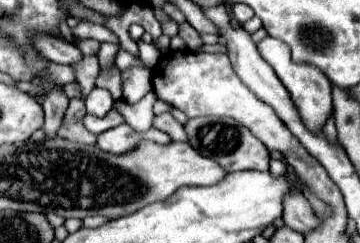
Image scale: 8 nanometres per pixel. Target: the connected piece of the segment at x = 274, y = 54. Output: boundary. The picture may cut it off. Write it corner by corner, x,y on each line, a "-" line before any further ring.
266,37
262,39
258,45
260,55
274,67
278,79
284,83
284,87
288,87
294,105
298,107
302,121
306,123
308,129
320,131
328,119
328,115
332,113
332,85
330,81
324,77
324,73
320,73
320,69
316,69
314,65
304,65
304,63
294,63
290,57
290,49
280,41
280,39
272,39

